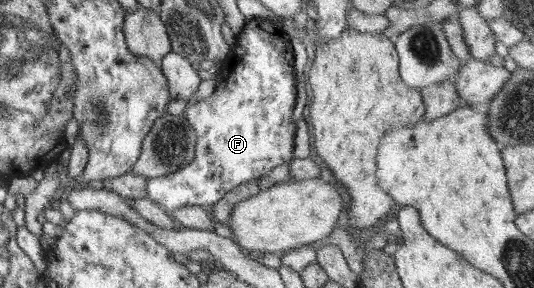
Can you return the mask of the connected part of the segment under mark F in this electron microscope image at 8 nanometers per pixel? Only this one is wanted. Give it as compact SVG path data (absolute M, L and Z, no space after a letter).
M256 18L246 20L245 26L239 34L236 35L236 45L231 49L231 53L225 58L223 66L218 77L216 90L209 98L202 101L197 101L194 106L190 106L186 111L186 118L190 122L190 126L194 129L196 137L195 157L185 166L175 170L174 172L167 173L167 175L154 177L147 180L146 194L148 199L155 202L162 210L167 211L176 210L186 205L194 206L212 206L218 201L222 200L224 196L232 191L236 187L242 187L244 183L250 180L258 180L260 177L264 177L270 170L280 166L280 164L290 163L295 158L294 145L295 136L298 130L298 124L293 120L293 112L296 104L297 97L297 75L294 70L294 54L292 50L292 44L290 42L287 32L282 29L282 25L274 24L268 18Z

